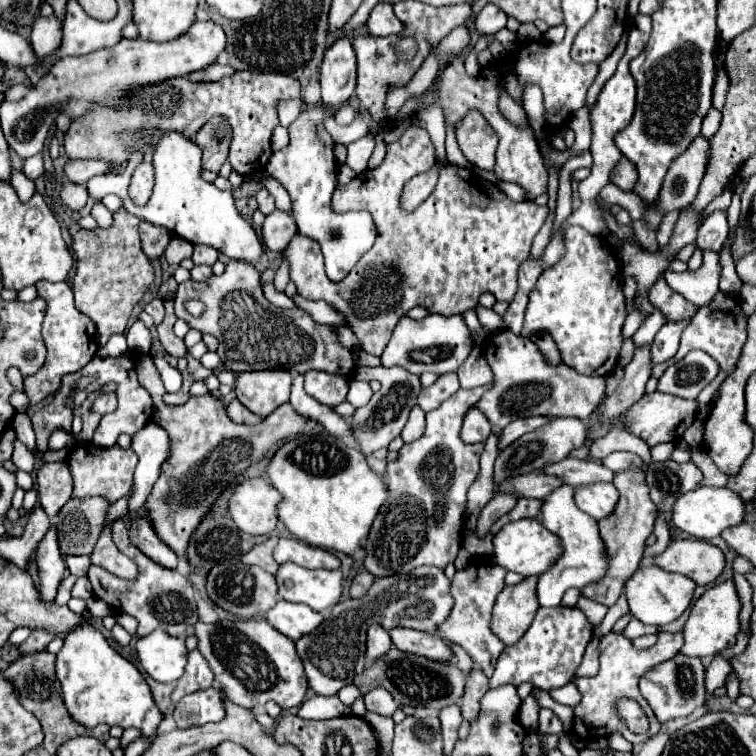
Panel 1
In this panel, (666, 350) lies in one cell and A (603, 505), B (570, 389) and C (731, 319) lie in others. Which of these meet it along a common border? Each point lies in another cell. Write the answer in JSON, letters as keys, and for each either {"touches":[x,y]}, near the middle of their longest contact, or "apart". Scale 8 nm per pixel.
{"A":"apart","B":"apart","C":{"touches":[678,344]}}

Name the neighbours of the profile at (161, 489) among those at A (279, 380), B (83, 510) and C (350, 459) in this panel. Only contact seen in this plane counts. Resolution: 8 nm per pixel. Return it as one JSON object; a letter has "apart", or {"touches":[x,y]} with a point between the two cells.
{"A":{"touches":[275,409]},"B":"apart","C":{"touches":[288,439]}}

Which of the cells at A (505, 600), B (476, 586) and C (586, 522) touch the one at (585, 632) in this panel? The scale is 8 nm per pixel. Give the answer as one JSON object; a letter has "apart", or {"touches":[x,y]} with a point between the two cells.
{"A":{"touches":[525,630]},"B":{"touches":[496,661]},"C":{"touches":[550,607]}}

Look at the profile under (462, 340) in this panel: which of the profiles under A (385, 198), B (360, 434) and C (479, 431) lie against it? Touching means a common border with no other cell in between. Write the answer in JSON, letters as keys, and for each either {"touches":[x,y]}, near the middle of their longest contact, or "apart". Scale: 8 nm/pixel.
{"A":{"touches":[391,334]},"B":{"touches":[401,367]},"C":"apart"}

